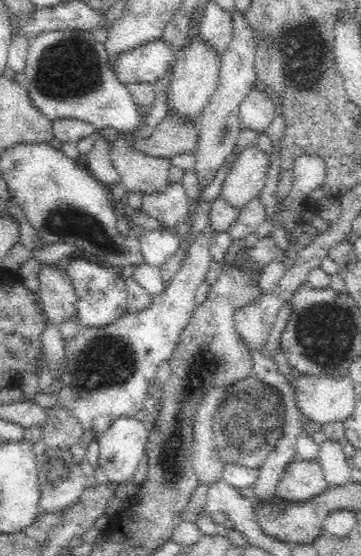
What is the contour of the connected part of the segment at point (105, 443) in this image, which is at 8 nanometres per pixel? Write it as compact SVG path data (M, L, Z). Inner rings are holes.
M140 418L117 419L98 438L98 462L113 486L129 483L146 456L146 425Z

